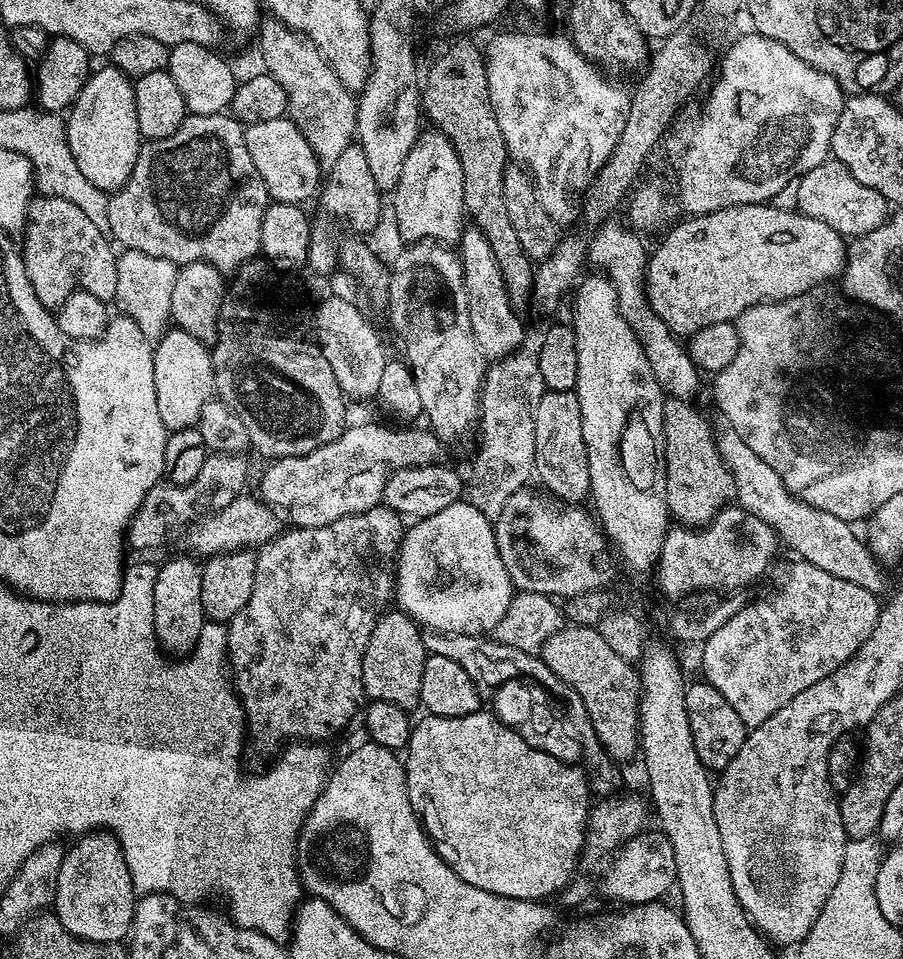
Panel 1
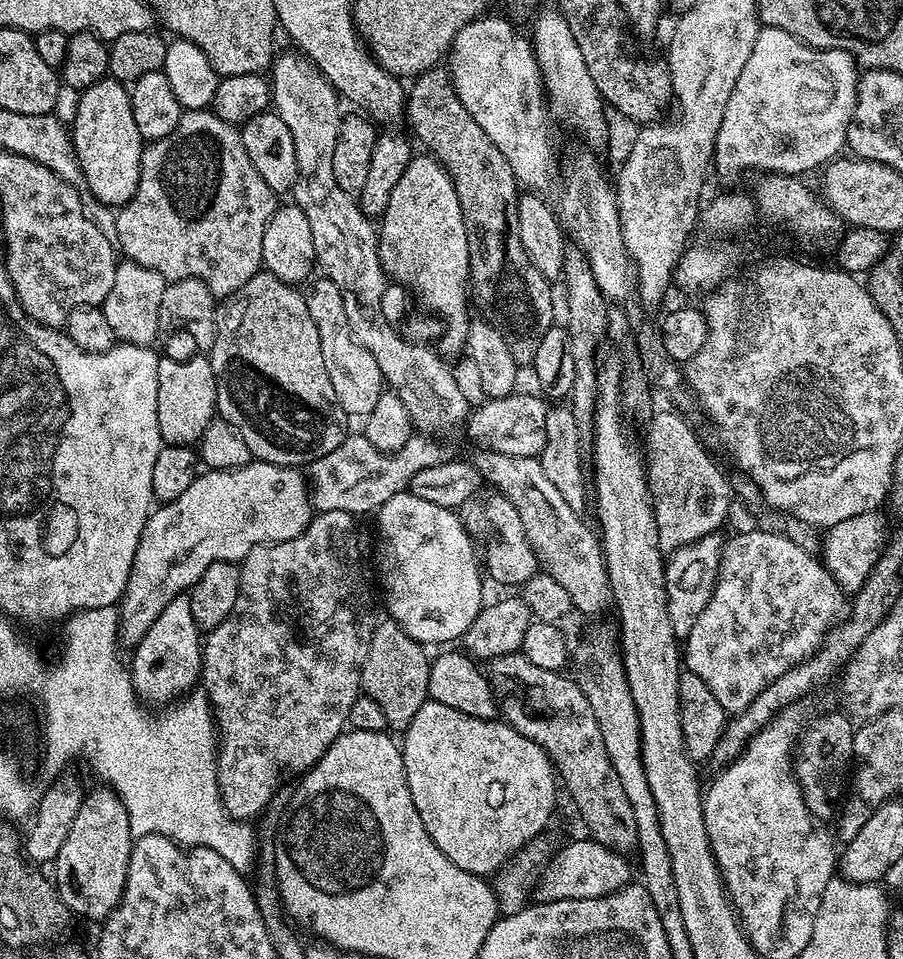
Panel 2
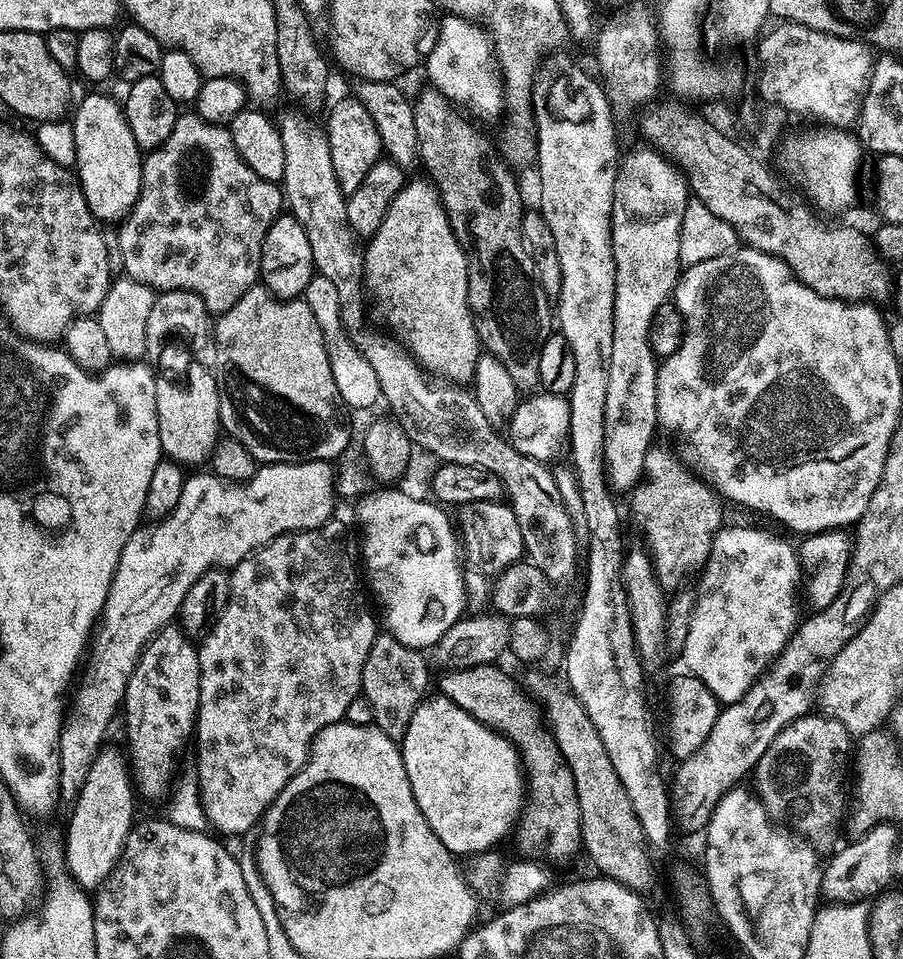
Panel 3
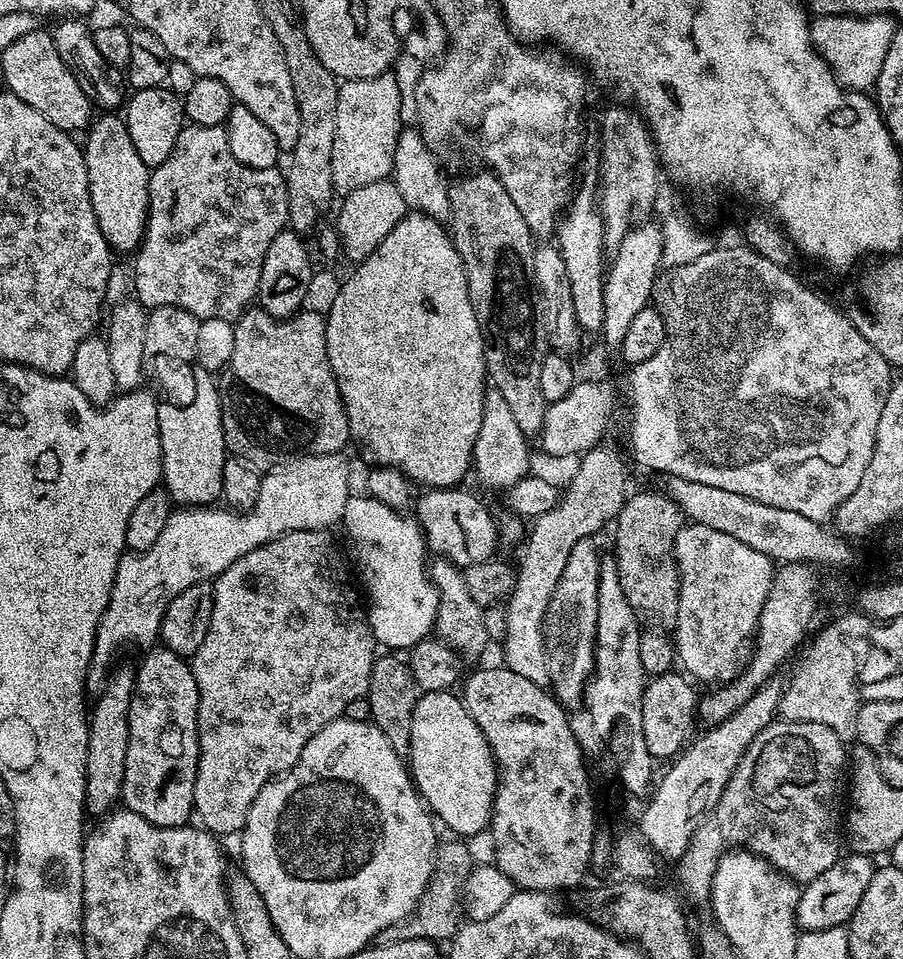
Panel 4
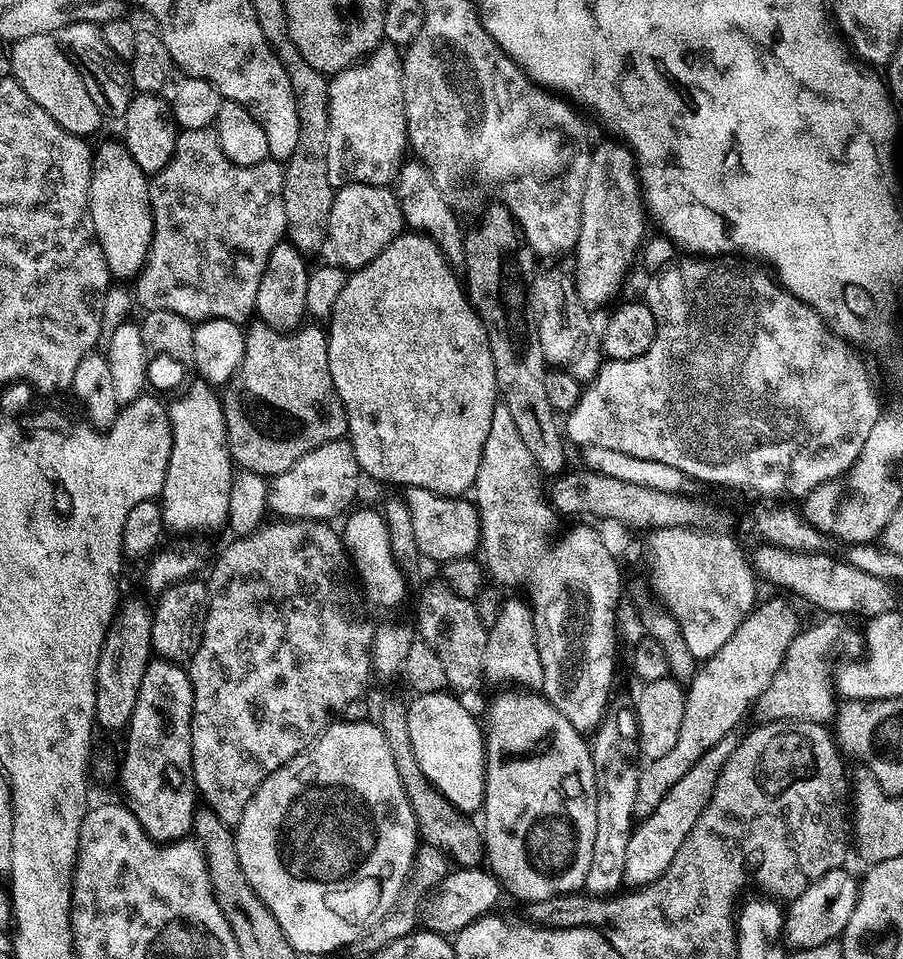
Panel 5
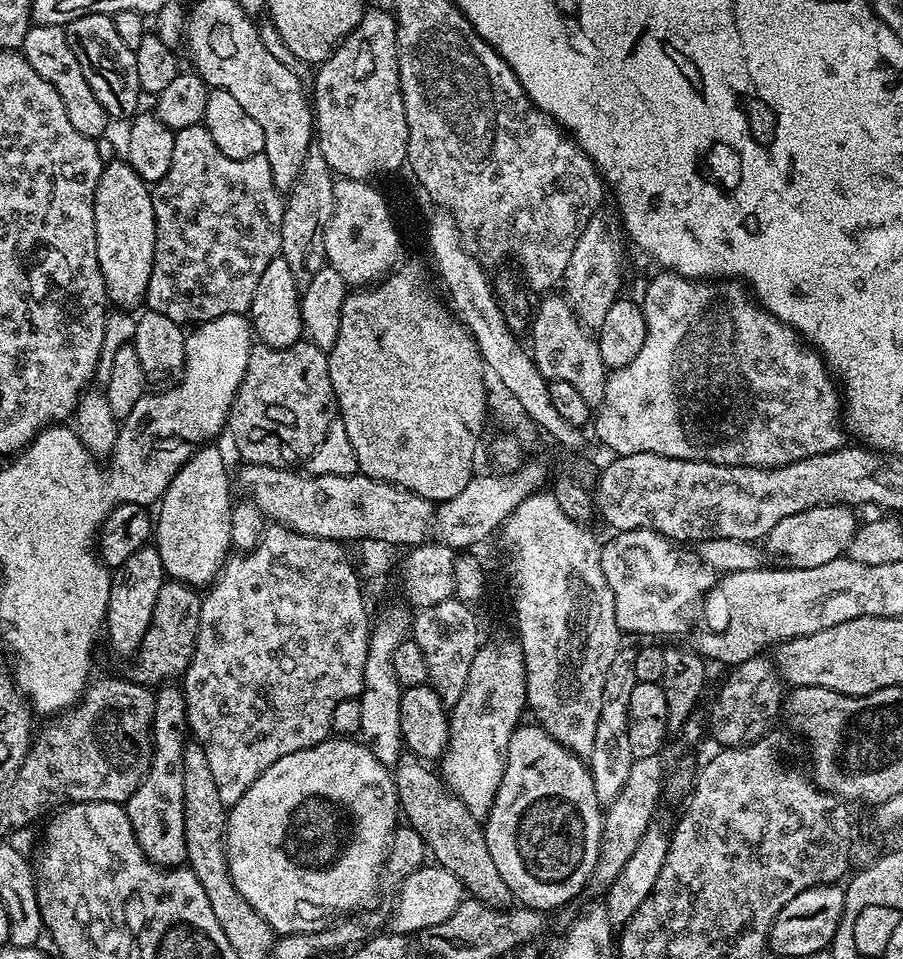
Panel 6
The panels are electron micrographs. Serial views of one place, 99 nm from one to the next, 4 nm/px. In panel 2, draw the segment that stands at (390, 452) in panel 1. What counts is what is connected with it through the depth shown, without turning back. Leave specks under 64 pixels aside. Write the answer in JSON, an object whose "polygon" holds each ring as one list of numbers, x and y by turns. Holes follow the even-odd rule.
{"polygon":[[520,390,497,400,485,399,484,405,477,412,475,409,466,421,469,438,477,440,479,447,484,450,511,456,539,457,544,446,544,419,550,408,543,395,535,395,531,396,530,393],[363,434,345,435,338,447,330,450,330,454,322,454,322,458,312,461,310,465,310,495,312,507,316,512,330,510,346,510,353,514,360,512,375,513,394,494,405,491,418,470,426,470,426,466,440,463,442,453,435,435,413,434,404,443,402,450,383,452,374,446]]}

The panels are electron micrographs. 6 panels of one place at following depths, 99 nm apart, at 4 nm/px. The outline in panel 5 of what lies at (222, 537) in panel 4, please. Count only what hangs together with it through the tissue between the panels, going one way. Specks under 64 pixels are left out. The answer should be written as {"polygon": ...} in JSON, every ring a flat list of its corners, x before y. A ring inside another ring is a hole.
{"polygon":[[345,438,326,442,310,450,310,454,302,454,302,458,298,458,290,470,271,477,268,503,271,511,277,512,277,517,286,520,332,522,336,515,339,517,353,507,352,499,360,488,360,480,362,473,358,458,354,458,352,441]]}

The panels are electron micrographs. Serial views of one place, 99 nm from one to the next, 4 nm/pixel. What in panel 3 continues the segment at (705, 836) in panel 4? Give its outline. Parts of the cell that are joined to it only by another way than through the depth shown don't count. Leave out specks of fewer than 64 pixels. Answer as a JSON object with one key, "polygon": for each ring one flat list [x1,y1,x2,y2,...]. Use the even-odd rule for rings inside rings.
{"polygon":[[823,714,800,716,793,724,785,726,778,738,766,746,766,754,758,758,754,792,760,803,773,813,782,811,788,804,787,827,799,833,809,848,828,854,837,847,840,832,842,836,842,821,846,816,844,771,847,768,849,771,850,737,846,726]]}

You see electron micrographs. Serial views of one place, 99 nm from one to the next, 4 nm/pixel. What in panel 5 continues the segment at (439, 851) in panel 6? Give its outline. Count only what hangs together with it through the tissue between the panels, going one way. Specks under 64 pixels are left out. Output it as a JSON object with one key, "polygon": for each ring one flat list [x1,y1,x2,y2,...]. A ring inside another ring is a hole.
{"polygon":[[392,700,380,712,378,723,386,738,386,746,394,757,394,767,398,778,402,780,402,790,410,802,410,810,416,819,416,831,419,839,425,844,442,850,453,865,460,868,480,868,485,863,484,833,481,825,476,824,471,815,459,812,434,785,422,774,418,758,414,758,414,746,410,746,410,722,408,721,408,704,405,701]]}

